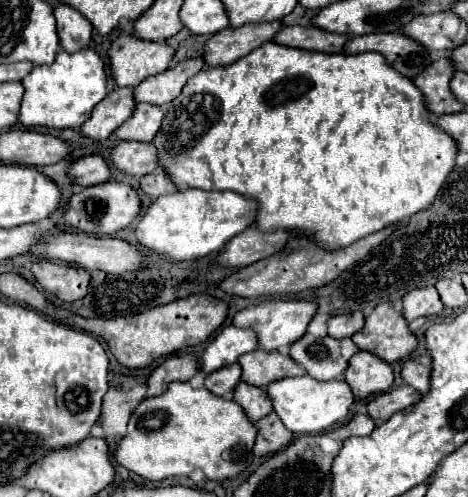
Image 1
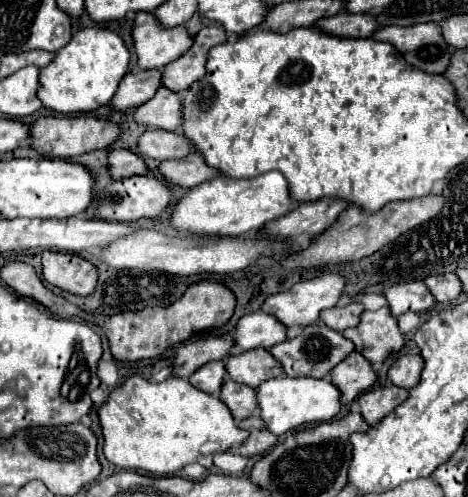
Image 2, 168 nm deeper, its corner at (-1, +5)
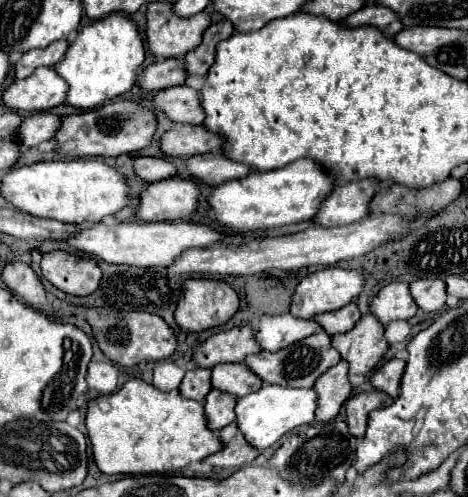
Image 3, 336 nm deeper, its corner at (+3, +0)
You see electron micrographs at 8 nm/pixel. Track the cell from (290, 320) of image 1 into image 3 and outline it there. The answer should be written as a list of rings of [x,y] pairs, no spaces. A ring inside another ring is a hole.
[[[325,268],[313,274],[307,274],[295,294],[293,294],[293,304],[291,304],[291,314],[299,316],[299,318],[313,318],[315,314],[321,312],[331,312],[331,310],[339,310],[343,306],[347,306],[353,298],[357,298],[361,294],[365,286],[365,274],[361,270],[345,270],[345,268]]]

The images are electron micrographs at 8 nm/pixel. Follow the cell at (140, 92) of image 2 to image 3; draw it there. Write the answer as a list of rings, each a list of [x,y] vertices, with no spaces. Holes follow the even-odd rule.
[[[163,58],[153,62],[151,66],[147,66],[141,74],[141,78],[137,80],[145,90],[157,92],[169,86],[177,86],[183,84],[187,80],[187,70],[185,70],[185,62],[177,60],[177,58]]]

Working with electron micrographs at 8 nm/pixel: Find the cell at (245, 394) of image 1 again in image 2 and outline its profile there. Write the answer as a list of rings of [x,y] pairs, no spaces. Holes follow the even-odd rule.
[[[225,379],[221,387],[221,401],[231,409],[235,421],[243,421],[257,411],[257,389]]]

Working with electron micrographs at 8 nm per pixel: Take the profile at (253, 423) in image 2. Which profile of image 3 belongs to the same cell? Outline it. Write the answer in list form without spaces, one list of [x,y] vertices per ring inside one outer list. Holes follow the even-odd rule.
[[[229,424],[225,428],[219,430],[219,438],[223,442],[223,448],[211,456],[207,456],[203,462],[217,466],[217,468],[243,468],[247,464],[251,464],[257,456],[259,450],[255,450],[253,446],[249,446],[243,438],[243,434],[239,432],[239,428],[235,424]]]

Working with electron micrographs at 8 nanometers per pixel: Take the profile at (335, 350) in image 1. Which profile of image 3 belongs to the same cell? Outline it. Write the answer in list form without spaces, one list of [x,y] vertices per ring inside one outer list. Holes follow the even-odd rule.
[[[319,330],[313,336],[309,336],[301,342],[295,342],[295,344],[291,344],[279,352],[259,352],[259,354],[247,356],[243,362],[265,384],[277,384],[283,388],[313,388],[315,380],[323,372],[327,372],[331,366],[335,366],[339,360],[341,360],[341,356],[331,346],[331,336],[325,330]]]

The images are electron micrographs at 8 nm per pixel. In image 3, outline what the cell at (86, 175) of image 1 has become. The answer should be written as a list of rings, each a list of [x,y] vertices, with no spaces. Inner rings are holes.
[[[137,156],[135,158],[135,170],[137,174],[147,180],[147,182],[157,182],[165,178],[177,176],[177,168],[173,162],[167,158],[147,158],[147,156]]]

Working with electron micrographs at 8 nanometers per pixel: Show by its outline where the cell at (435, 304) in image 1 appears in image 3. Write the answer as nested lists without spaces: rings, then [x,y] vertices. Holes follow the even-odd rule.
[[[395,282],[387,284],[379,290],[379,296],[375,296],[371,312],[375,318],[379,318],[381,324],[389,324],[391,320],[409,320],[417,312],[417,304],[409,292],[407,282]]]

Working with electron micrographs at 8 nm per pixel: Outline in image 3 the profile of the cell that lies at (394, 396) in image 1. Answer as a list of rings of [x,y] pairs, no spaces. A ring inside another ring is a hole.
[[[371,390],[371,392],[359,392],[355,396],[351,396],[347,400],[345,406],[345,414],[347,414],[347,424],[349,424],[349,432],[355,438],[363,438],[365,436],[365,428],[367,428],[367,414],[375,408],[383,408],[389,406],[393,402],[393,398],[389,398],[385,392],[379,390]]]

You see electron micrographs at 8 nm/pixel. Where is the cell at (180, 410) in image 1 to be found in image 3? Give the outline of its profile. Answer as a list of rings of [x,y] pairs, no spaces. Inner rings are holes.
[[[131,378],[119,392],[89,402],[87,436],[103,474],[169,474],[221,450],[221,444],[213,444],[221,440],[207,428],[201,402],[187,400],[177,390],[163,392],[141,378]]]

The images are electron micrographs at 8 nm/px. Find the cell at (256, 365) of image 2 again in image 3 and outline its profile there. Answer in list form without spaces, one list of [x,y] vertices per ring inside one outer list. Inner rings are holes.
[[[239,362],[239,364],[217,364],[213,368],[211,386],[235,398],[241,398],[245,394],[259,390],[263,382],[257,376],[253,376],[253,372],[249,372],[249,368],[243,362]]]

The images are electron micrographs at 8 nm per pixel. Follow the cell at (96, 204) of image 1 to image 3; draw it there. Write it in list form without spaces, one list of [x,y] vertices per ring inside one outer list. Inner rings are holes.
[[[169,178],[149,184],[141,192],[137,218],[143,222],[185,220],[199,206],[199,186],[191,178]]]

